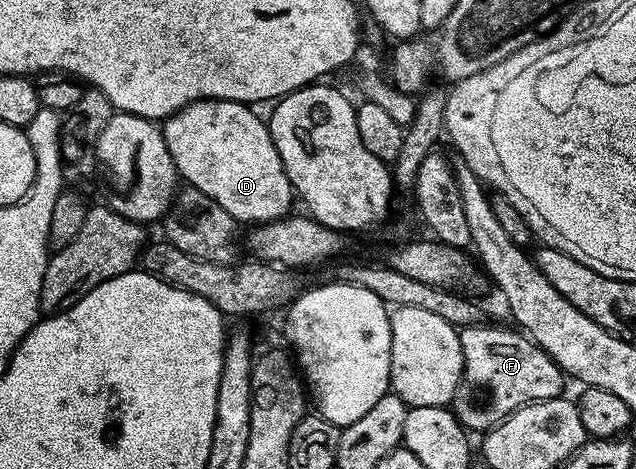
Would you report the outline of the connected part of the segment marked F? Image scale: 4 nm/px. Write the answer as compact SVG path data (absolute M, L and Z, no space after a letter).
M486 325L463 326L458 330L462 349L462 383L454 395L452 409L455 418L470 432L492 430L512 412L516 412L521 406L527 406L530 402L561 398L565 391L562 389L565 388L566 382L568 383L567 375L563 374L562 369L525 334L514 328L505 330L502 326Z

